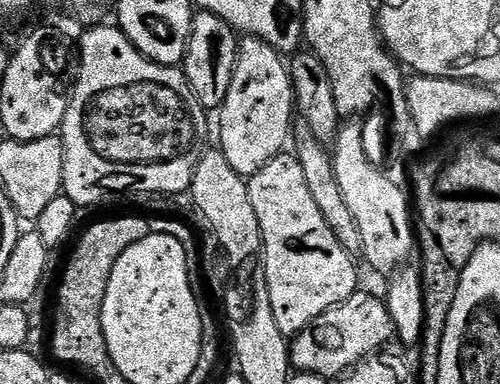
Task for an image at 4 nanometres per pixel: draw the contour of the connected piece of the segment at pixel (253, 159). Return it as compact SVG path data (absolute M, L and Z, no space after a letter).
M245 38L238 47L230 93L226 93L226 101L218 112L219 150L230 161L230 169L245 177L258 173L258 169L285 150L284 142L287 139L289 142L294 127L294 84L289 68L280 59L283 59L281 52L266 41Z

